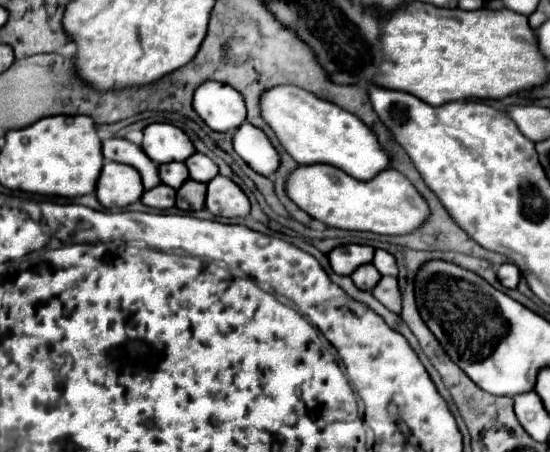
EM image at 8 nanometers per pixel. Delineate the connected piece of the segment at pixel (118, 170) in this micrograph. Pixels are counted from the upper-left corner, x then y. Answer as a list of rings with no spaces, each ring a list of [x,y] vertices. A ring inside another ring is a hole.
[[[116,162],[104,164],[96,184],[96,198],[104,208],[124,208],[134,204],[142,192],[144,186],[140,186],[140,174],[136,174],[132,166]]]

